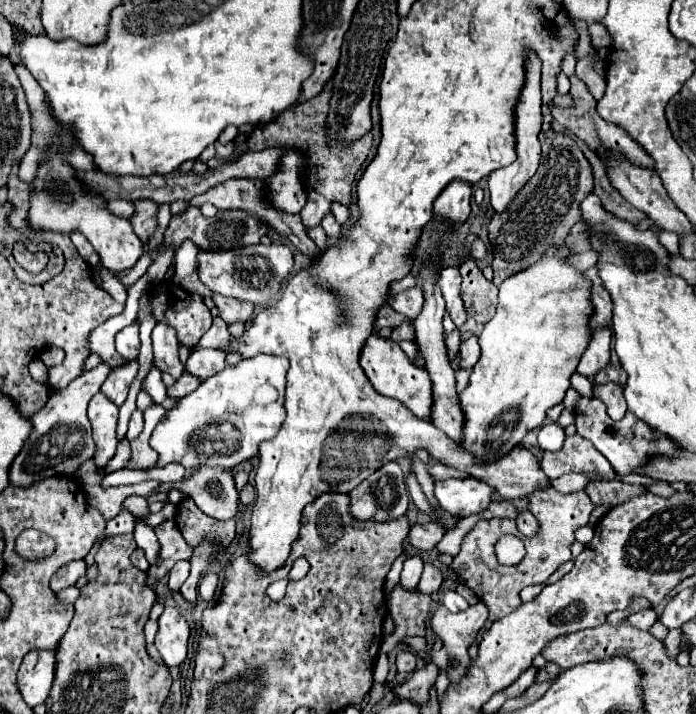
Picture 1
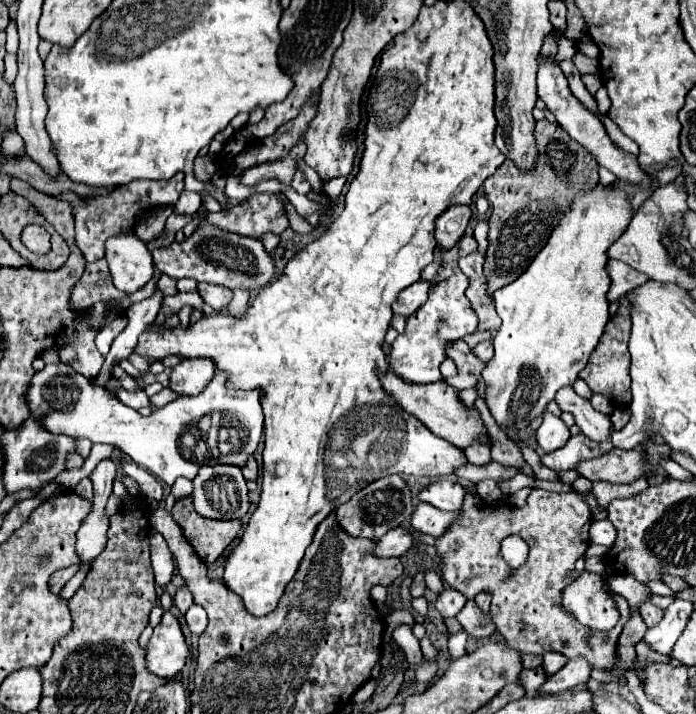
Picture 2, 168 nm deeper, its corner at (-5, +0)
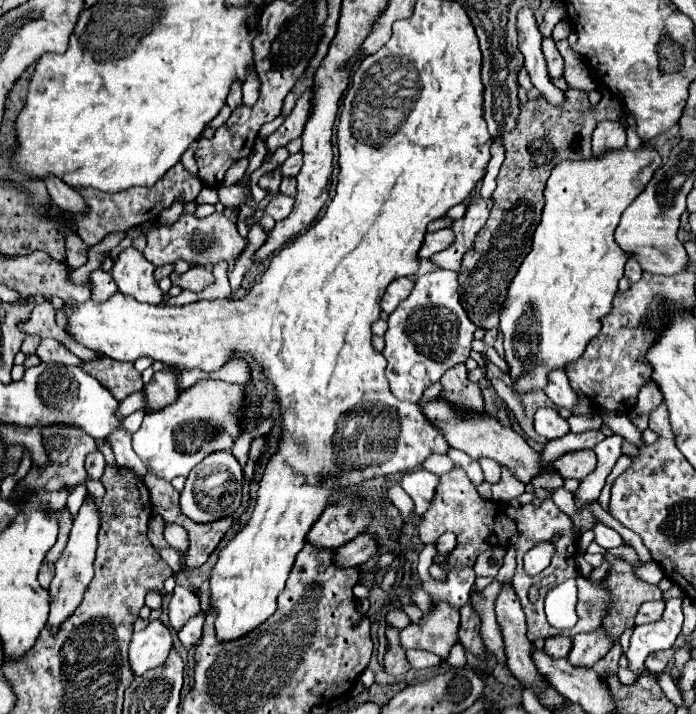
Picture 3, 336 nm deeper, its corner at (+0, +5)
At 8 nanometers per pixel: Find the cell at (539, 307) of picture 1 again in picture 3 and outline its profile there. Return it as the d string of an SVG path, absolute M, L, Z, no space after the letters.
M642 144L636 150L608 150L602 156L590 156L586 160L566 160L552 168L544 190L546 204L542 210L542 222L534 232L532 250L518 268L518 274L508 288L508 298L500 310L500 330L504 336L506 362L514 362L510 364L512 374L514 370L520 370L514 374L514 382L520 392L528 392L530 388L544 388L550 370L578 360L586 344L600 332L600 320L612 310L618 280L624 276L624 264L628 260L628 254L614 240L616 226L622 212L646 188L660 164L660 154L654 148Z

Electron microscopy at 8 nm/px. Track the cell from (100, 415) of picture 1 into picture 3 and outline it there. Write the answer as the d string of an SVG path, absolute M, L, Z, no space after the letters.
M92 496L86 498L86 502L82 504L76 520L74 520L74 526L72 526L72 532L70 532L70 538L68 538L68 544L66 548L62 550L60 558L56 560L56 574L50 582L50 618L48 618L48 628L50 632L58 632L62 620L70 618L74 608L78 608L78 604L82 602L82 596L94 576L94 554L96 554L96 548L98 548L98 528L100 528L100 514L98 514L98 508L92 500Z

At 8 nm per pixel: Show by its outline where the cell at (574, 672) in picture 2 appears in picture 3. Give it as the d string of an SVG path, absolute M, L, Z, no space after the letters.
M598 628L598 632L580 632L574 636L572 654L568 656L568 660L574 666L592 666L600 658L604 658L604 654L612 646L614 646L614 640L606 636L604 628Z

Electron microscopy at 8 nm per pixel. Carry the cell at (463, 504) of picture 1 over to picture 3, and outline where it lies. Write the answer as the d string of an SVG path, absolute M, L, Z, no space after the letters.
M416 468L416 470L410 470L410 472L402 474L400 486L406 490L406 494L414 502L412 514L422 516L428 510L430 500L432 500L434 492L436 492L438 476L428 472L428 470L424 470L424 468Z

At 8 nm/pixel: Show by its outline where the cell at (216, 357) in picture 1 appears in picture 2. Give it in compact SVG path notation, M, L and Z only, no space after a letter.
M183 359L171 373L171 389L179 395L199 395L215 375L215 363L209 359Z

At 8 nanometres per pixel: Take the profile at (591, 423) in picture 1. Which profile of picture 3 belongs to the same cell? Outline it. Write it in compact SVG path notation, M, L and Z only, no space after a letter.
M556 368L554 372L550 372L550 380L544 388L546 396L556 404L556 406L566 406L566 408L574 408L578 396L572 392L570 384L568 384L568 376L562 368Z

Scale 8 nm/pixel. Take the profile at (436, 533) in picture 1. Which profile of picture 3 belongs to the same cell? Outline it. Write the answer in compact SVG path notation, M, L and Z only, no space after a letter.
M360 534L354 540L350 540L348 544L334 550L334 564L338 564L340 568L360 566L376 554L376 548L378 546L370 534Z

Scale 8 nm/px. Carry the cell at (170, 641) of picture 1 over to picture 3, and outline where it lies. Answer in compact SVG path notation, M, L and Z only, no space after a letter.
M150 622L144 630L134 632L130 650L128 650L128 662L130 670L136 676L142 676L142 672L162 666L168 658L168 652L172 648L172 634L170 630L160 622Z

